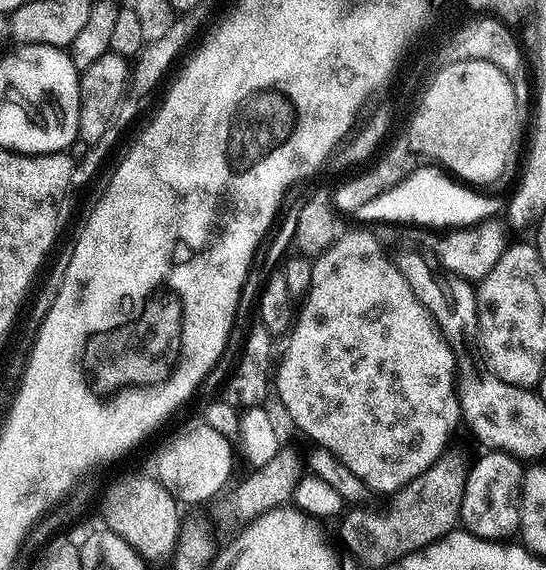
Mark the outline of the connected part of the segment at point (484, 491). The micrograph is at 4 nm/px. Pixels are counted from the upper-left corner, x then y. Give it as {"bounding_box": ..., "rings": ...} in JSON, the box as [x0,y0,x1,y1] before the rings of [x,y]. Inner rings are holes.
{"bounding_box":[460,449,525,542],"rings":[[[489,449],[467,471],[468,479],[462,496],[460,522],[463,529],[492,542],[508,540],[520,529],[520,489],[525,467],[521,459],[505,450]]]}

